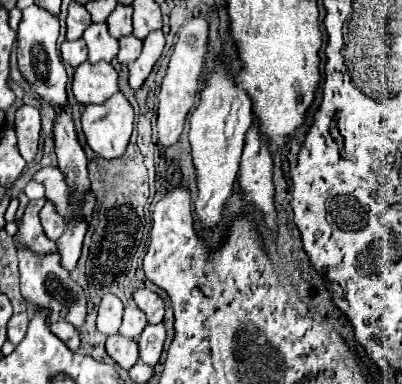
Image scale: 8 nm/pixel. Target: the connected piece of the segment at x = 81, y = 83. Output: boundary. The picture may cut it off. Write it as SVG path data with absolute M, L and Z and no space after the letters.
M84 62L76 68L72 92L80 104L102 104L118 92L118 72L108 62Z

